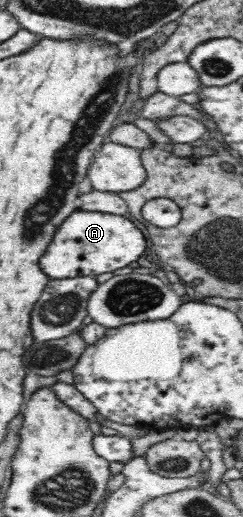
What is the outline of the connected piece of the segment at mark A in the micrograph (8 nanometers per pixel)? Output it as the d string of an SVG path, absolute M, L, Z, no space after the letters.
M78 209L57 228L39 264L50 279L95 277L132 264L144 254L144 250L144 234L124 215Z

